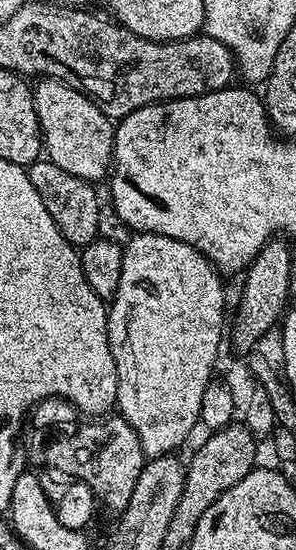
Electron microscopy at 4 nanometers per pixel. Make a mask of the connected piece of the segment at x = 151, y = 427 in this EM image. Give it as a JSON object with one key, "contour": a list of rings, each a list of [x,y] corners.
{"contour":[[[140,231],[131,234],[130,239],[124,244],[122,249],[124,265],[120,269],[120,289],[116,289],[114,298],[109,300],[108,314],[106,316],[106,328],[108,329],[108,345],[112,349],[112,361],[116,361],[116,389],[117,414],[136,429],[136,437],[140,437],[140,445],[148,457],[155,455],[169,455],[177,452],[178,446],[189,437],[194,431],[194,426],[199,426],[201,417],[201,402],[203,400],[204,389],[207,389],[212,376],[215,374],[214,362],[218,359],[218,346],[224,343],[224,327],[222,331],[222,322],[227,322],[228,311],[226,315],[226,295],[222,292],[223,276],[219,275],[214,269],[213,263],[199,253],[192,245],[184,241],[176,241],[172,237],[157,235],[151,231]]]}

